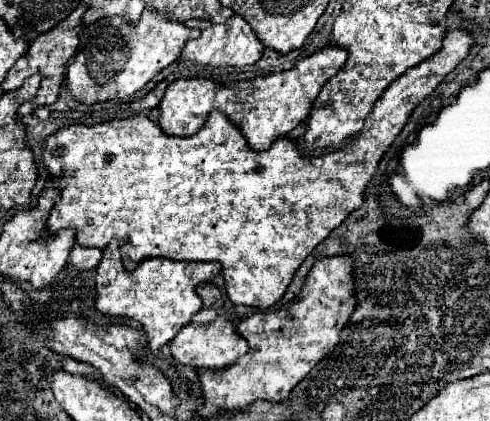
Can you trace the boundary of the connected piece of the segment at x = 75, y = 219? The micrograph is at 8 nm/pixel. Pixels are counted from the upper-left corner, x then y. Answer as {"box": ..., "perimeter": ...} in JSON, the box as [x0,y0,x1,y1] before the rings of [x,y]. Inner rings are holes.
{"box":[42,30,474,310],"perimeter":[[[450,30],[446,32],[444,40],[442,40],[442,48],[440,52],[436,52],[434,56],[430,56],[428,60],[424,60],[422,64],[410,68],[408,72],[404,72],[398,80],[394,80],[392,86],[384,91],[384,94],[375,102],[372,114],[368,116],[362,134],[356,136],[346,148],[334,150],[332,156],[330,154],[322,154],[316,156],[316,160],[312,156],[302,156],[298,150],[296,140],[292,138],[278,138],[268,150],[256,152],[248,146],[244,134],[240,132],[240,128],[220,110],[212,110],[206,124],[200,128],[200,132],[192,134],[190,138],[174,138],[168,136],[158,122],[150,120],[148,116],[132,116],[132,118],[122,118],[122,120],[112,120],[112,122],[104,122],[104,124],[94,124],[94,126],[82,126],[82,124],[74,124],[74,126],[66,126],[62,130],[58,130],[56,134],[48,136],[44,142],[44,154],[42,154],[42,162],[46,164],[50,176],[60,184],[62,194],[60,200],[54,204],[50,218],[48,218],[48,232],[54,234],[62,228],[72,228],[76,230],[76,244],[84,244],[84,246],[96,246],[96,248],[106,248],[110,244],[110,240],[118,240],[120,242],[120,250],[122,250],[122,260],[126,270],[134,270],[140,260],[146,258],[170,258],[170,260],[198,260],[198,262],[220,262],[222,264],[222,272],[224,272],[224,282],[226,282],[226,290],[228,290],[228,298],[234,304],[244,304],[244,306],[254,306],[260,310],[266,310],[270,306],[274,306],[286,292],[288,284],[294,278],[294,272],[300,268],[300,264],[310,256],[310,252],[324,240],[328,238],[328,234],[338,228],[350,212],[354,212],[356,208],[362,206],[364,202],[364,190],[368,186],[368,182],[374,178],[376,168],[382,160],[382,156],[388,152],[390,144],[396,140],[396,136],[402,132],[402,128],[408,124],[408,118],[412,114],[412,110],[426,100],[436,86],[468,56],[470,48],[474,44],[474,38],[468,30]]]}

